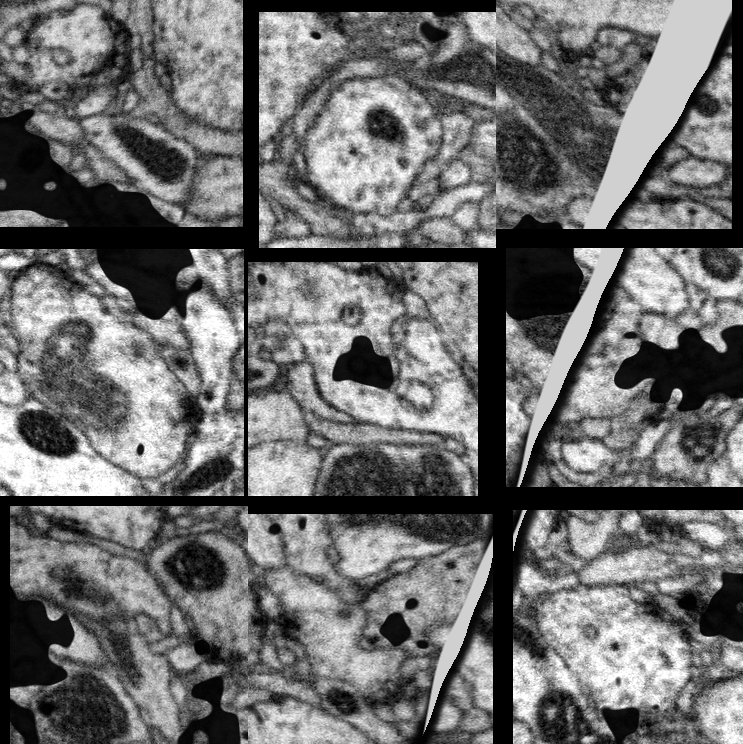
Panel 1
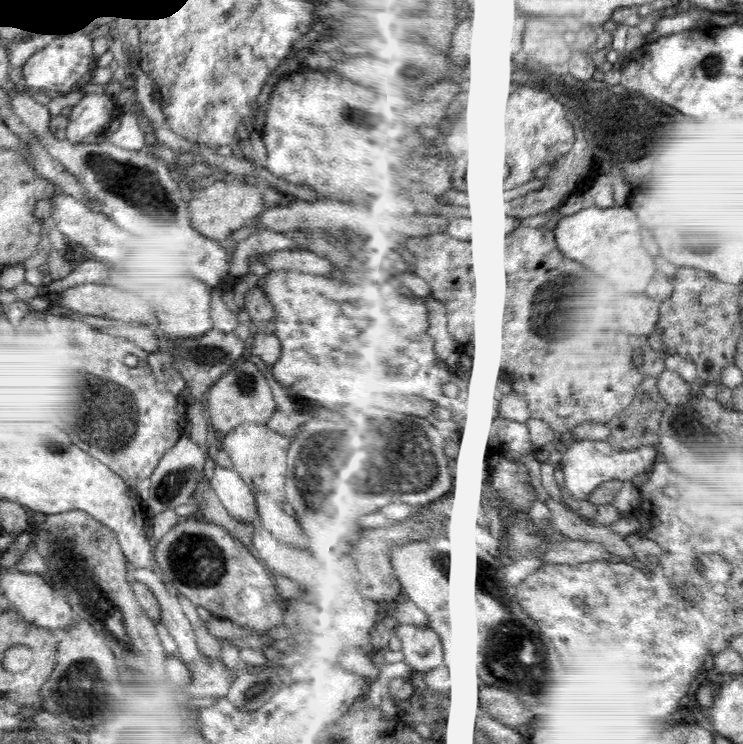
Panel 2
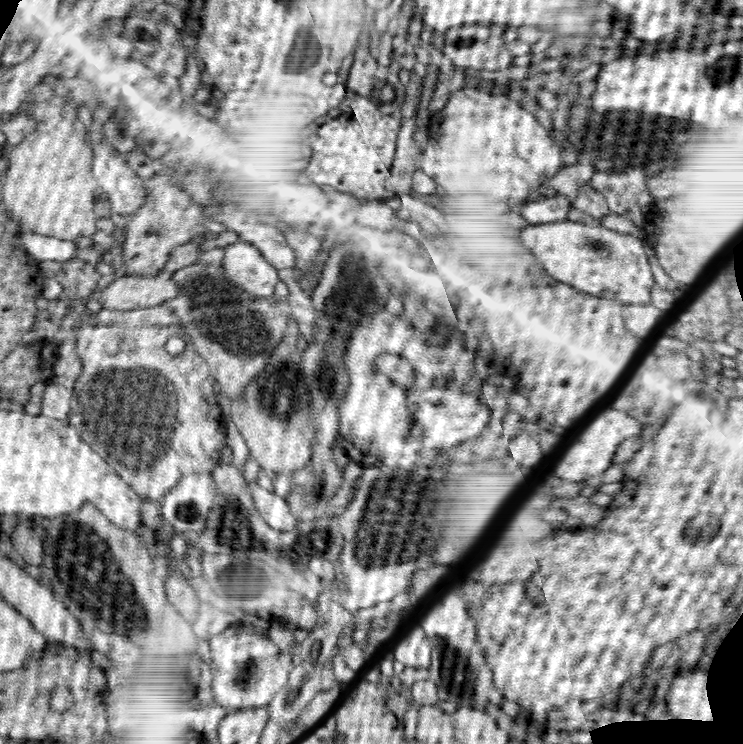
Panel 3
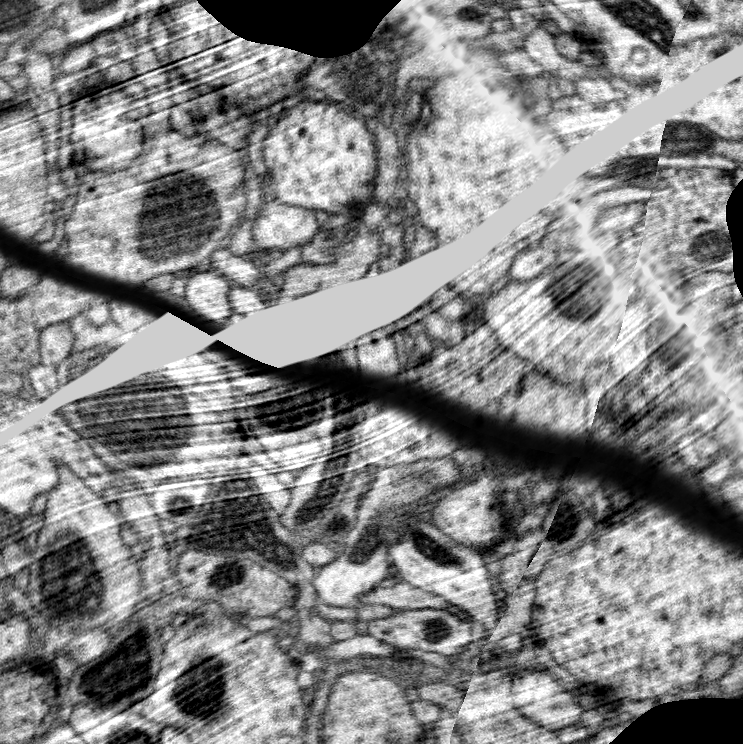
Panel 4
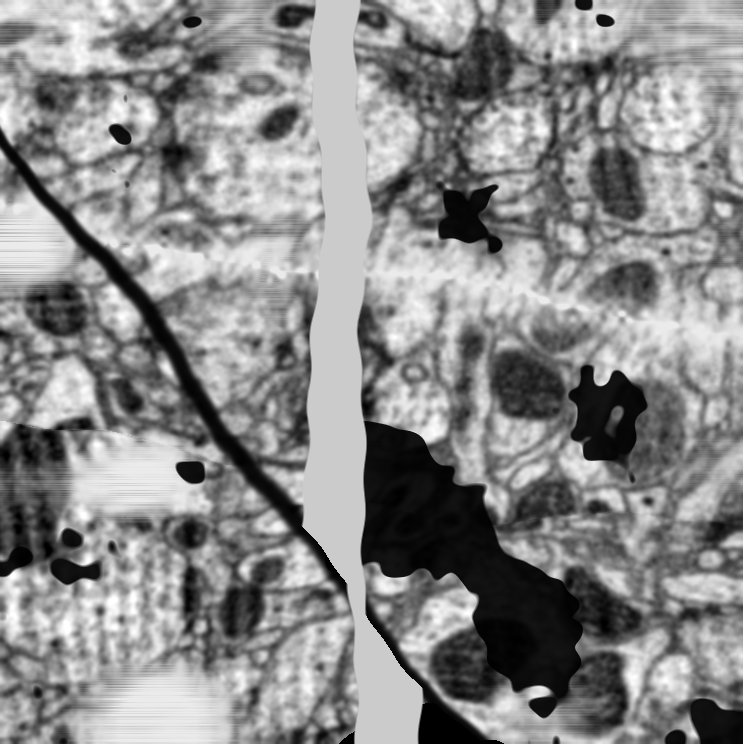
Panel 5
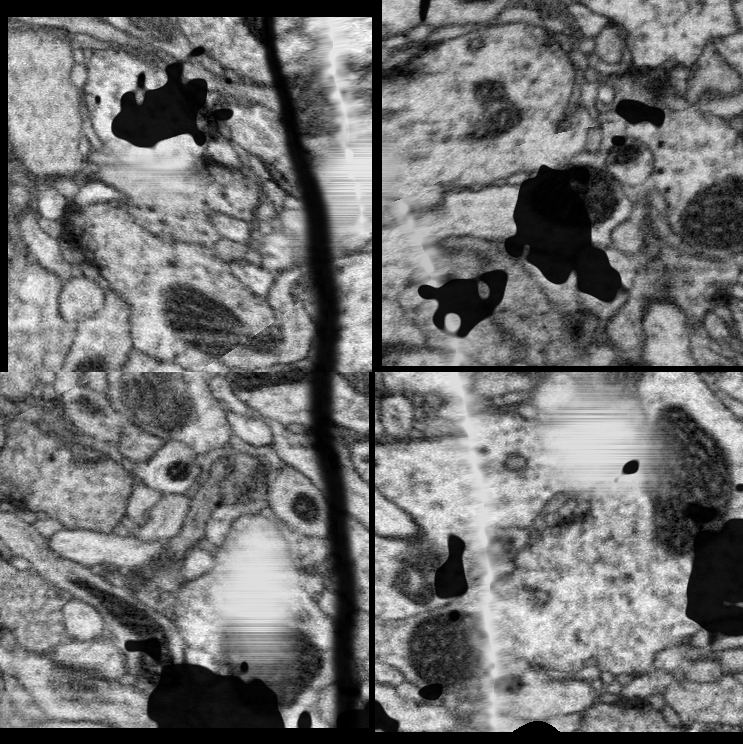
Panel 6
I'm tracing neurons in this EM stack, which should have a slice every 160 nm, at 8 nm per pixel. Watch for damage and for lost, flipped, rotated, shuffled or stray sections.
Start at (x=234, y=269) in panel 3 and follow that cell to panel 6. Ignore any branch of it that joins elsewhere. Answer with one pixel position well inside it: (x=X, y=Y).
(x=278, y=253)

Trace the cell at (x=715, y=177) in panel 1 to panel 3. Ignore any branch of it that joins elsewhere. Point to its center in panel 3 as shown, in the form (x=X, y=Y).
(x=668, y=183)

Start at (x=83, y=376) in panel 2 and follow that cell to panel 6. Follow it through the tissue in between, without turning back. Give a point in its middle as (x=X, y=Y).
(x=166, y=391)

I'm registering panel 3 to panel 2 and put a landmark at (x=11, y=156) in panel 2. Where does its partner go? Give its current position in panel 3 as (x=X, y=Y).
(x=66, y=152)

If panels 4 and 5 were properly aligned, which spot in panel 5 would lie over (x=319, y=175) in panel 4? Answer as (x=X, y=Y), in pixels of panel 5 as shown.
(x=498, y=154)

